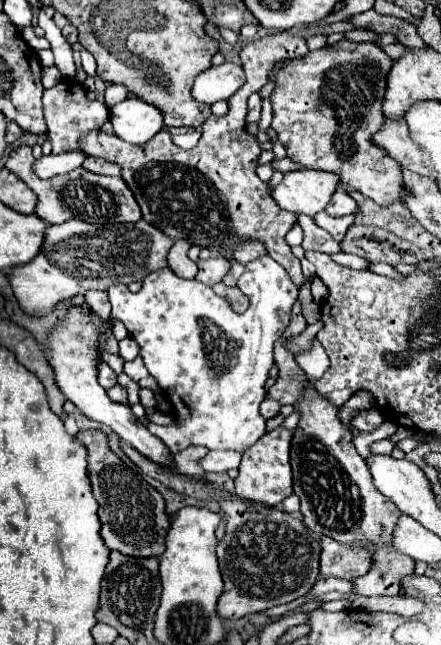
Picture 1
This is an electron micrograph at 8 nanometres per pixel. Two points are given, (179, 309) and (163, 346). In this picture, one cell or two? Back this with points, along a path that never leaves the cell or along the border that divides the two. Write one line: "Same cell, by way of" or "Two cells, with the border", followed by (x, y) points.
Same cell, by way of (170, 327)

